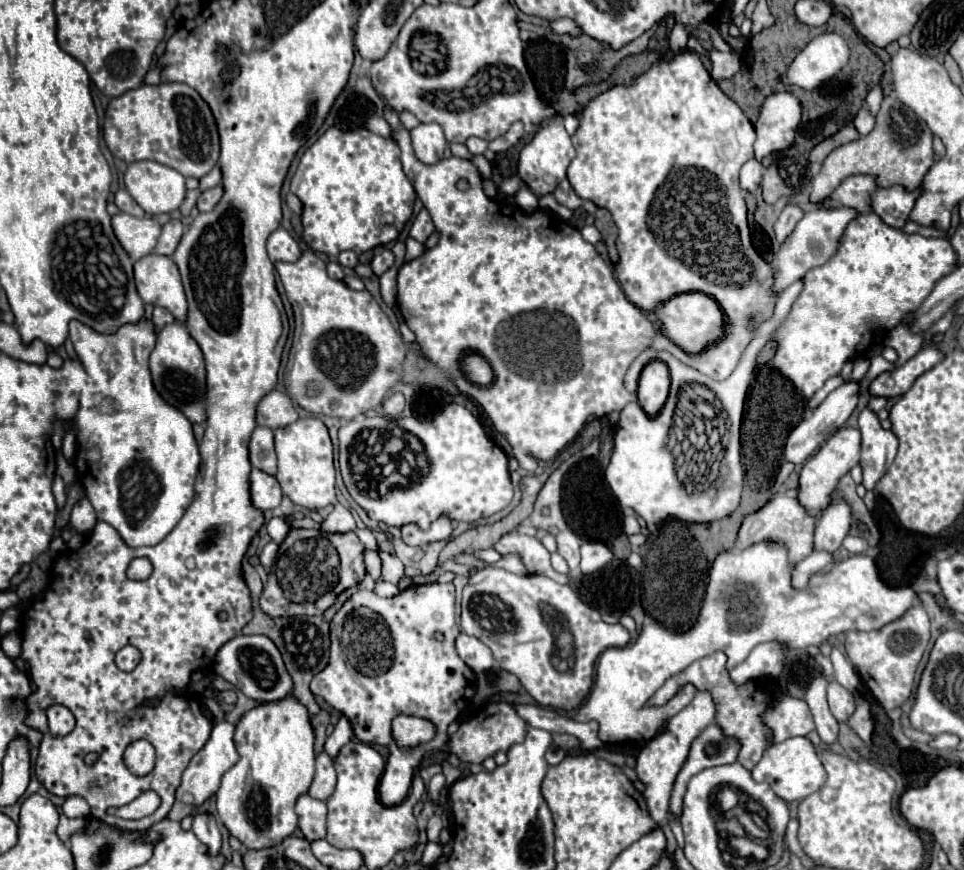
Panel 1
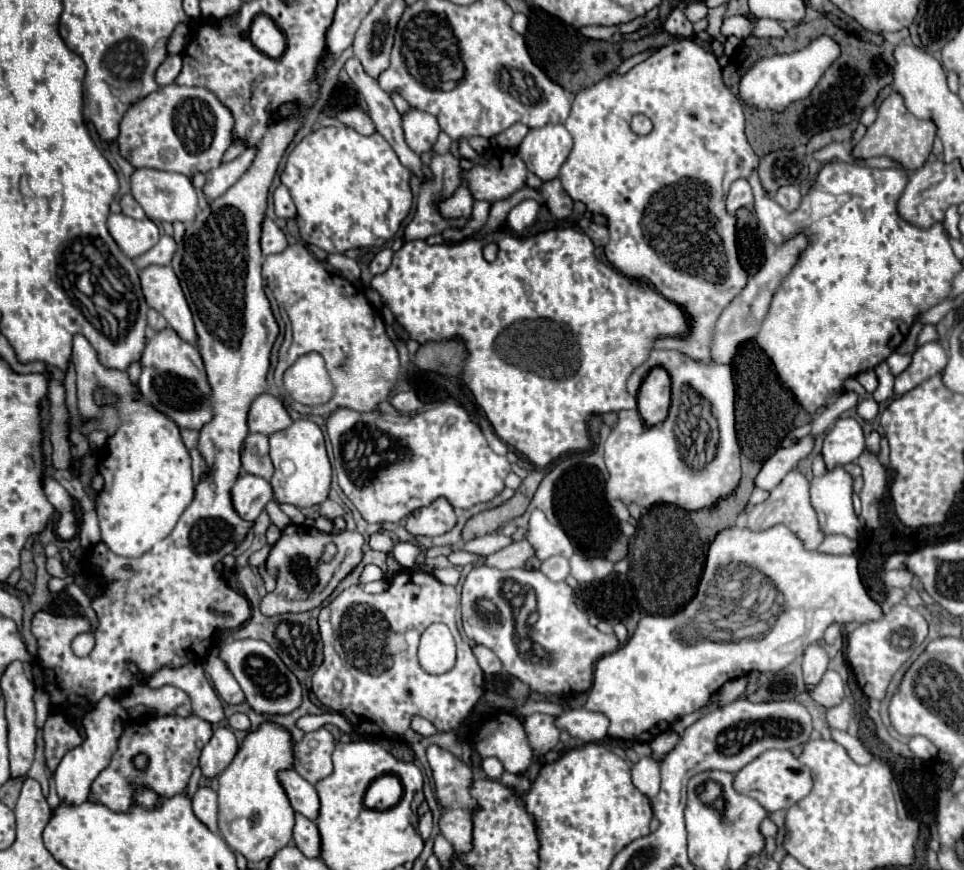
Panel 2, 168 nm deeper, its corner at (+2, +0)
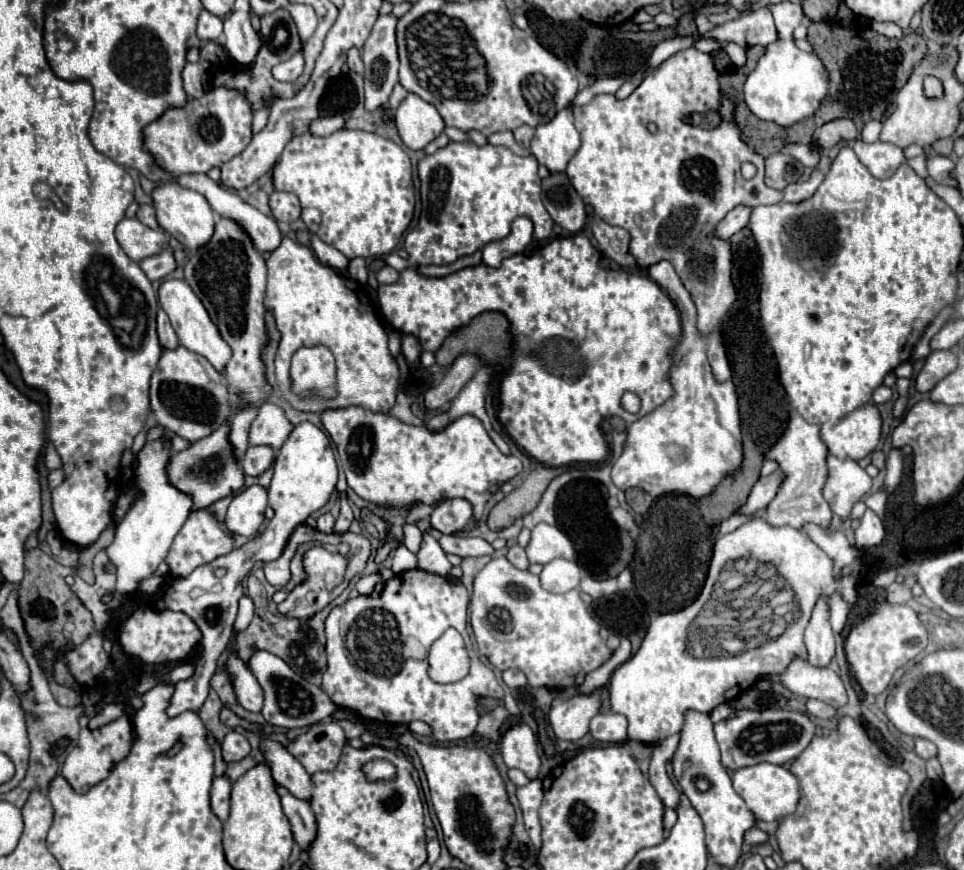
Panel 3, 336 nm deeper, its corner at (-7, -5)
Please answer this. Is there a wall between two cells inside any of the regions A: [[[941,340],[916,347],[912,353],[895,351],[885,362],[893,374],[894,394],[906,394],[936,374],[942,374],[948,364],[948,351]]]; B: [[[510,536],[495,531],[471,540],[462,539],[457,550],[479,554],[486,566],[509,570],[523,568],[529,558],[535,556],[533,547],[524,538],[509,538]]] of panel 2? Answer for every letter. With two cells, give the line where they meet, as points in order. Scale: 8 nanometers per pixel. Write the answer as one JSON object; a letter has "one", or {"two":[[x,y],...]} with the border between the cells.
{"A":{"two":[[912,353],[911,361],[895,377]]},"B":{"two":[[514,539],[504,547],[482,558]]}}

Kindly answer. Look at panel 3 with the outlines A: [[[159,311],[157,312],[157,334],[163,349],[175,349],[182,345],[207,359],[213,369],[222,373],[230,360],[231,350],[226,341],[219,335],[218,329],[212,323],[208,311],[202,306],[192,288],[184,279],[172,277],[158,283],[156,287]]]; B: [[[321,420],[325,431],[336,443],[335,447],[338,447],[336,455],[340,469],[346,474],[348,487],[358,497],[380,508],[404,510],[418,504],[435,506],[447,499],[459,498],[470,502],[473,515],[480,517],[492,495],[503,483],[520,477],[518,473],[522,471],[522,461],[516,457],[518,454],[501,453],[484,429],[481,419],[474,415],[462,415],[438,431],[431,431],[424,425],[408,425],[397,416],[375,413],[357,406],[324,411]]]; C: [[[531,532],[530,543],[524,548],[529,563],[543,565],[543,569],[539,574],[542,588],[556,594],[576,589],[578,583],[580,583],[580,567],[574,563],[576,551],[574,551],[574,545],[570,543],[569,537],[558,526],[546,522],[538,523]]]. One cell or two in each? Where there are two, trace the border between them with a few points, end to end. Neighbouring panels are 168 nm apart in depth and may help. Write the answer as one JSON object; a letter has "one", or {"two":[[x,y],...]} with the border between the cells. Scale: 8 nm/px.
{"A":{"two":[[159,308],[168,317],[179,344]]},"B":"one","C":{"two":[[573,559],[557,557],[543,566]]}}

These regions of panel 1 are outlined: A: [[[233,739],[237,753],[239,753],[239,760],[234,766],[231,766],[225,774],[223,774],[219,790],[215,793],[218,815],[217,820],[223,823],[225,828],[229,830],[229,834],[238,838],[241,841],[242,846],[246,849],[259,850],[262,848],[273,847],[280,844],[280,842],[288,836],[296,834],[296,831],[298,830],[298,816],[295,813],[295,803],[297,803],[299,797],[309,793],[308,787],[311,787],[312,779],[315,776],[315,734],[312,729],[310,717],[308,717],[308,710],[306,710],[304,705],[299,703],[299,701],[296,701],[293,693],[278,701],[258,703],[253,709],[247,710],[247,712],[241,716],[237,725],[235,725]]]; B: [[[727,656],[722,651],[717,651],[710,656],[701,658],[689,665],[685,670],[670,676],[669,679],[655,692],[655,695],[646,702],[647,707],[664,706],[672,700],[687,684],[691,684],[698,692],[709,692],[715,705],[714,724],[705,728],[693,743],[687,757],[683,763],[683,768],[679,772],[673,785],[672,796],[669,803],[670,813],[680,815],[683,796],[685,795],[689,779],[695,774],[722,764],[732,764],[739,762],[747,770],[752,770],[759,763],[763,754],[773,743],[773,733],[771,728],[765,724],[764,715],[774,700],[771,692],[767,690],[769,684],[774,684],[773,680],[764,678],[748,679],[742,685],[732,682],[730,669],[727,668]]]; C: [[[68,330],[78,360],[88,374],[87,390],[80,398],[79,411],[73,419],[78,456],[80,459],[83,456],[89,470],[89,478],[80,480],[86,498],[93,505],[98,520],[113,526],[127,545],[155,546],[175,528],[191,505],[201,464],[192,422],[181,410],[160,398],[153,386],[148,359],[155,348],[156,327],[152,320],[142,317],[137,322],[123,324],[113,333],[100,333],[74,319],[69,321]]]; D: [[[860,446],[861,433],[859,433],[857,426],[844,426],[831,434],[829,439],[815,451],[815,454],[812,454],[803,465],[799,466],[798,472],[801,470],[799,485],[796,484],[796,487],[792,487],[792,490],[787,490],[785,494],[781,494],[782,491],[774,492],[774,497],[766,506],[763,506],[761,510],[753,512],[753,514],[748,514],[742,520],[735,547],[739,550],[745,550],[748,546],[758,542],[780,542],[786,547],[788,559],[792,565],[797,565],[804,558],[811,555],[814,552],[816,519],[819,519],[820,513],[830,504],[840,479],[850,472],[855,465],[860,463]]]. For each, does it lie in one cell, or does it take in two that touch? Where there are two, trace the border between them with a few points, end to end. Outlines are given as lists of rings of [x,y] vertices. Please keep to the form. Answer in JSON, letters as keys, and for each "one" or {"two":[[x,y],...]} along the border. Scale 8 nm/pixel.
{"A":"one","B":{"two":[[715,723],[723,734],[733,738],[739,744],[736,760]]},"C":"one","D":{"two":[[796,486],[796,500],[815,519]]}}

